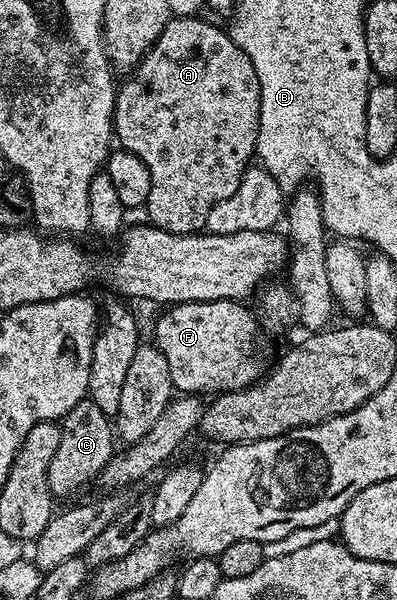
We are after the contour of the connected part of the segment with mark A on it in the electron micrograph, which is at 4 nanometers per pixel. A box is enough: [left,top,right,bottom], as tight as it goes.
[114,16,260,234]

